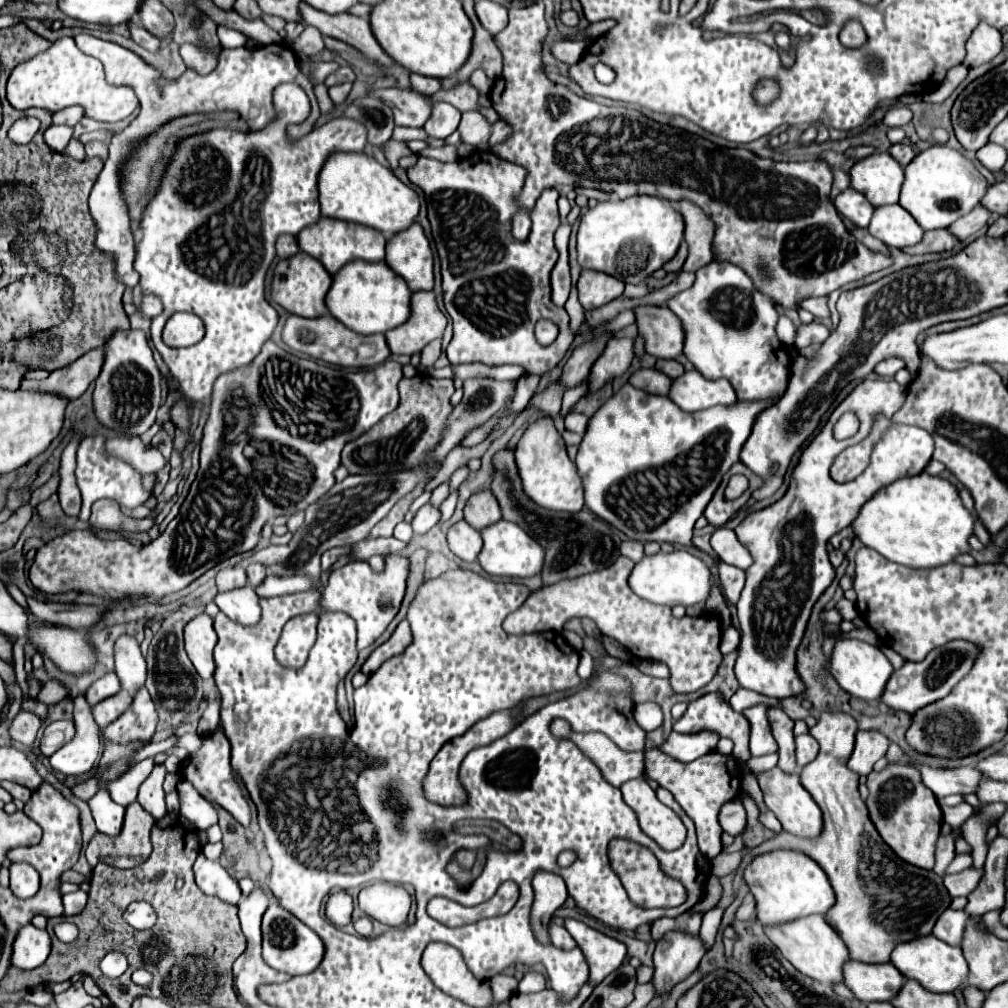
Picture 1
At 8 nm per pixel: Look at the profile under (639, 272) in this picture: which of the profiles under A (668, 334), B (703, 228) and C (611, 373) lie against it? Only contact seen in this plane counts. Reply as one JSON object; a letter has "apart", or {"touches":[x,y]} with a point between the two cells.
{"A":"apart","B":{"touches":[684,223]},"C":"apart"}

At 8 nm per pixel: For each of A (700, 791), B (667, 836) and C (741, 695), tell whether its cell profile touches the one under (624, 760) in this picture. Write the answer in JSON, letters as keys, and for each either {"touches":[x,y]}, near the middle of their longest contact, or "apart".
{"A":{"touches":[643,763]},"B":{"touches":[631,778]},"C":"apart"}

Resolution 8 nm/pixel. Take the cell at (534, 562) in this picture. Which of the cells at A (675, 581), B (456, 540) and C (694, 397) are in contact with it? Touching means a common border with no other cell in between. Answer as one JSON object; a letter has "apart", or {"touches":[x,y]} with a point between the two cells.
{"A":"apart","B":{"touches":[481,547]},"C":"apart"}

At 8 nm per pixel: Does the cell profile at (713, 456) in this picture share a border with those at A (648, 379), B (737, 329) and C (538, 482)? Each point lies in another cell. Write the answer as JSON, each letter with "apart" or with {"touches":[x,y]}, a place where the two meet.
{"A":{"touches":[644,390]},"B":{"touches":[755,400]},"C":{"touches":[581,483]}}

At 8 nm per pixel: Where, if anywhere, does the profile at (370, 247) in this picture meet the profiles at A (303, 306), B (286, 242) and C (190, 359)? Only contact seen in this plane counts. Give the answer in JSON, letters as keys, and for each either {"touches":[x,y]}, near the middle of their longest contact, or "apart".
{"A":{"touches":[317,260]},"B":{"touches":[297,243]},"C":{"touches":[308,226]}}

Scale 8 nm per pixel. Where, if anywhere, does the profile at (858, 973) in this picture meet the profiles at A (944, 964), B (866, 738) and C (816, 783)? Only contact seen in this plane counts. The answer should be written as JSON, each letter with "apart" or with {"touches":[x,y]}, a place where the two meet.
{"A":{"touches":[899,970]},"B":"apart","C":{"touches":[869,963]}}

